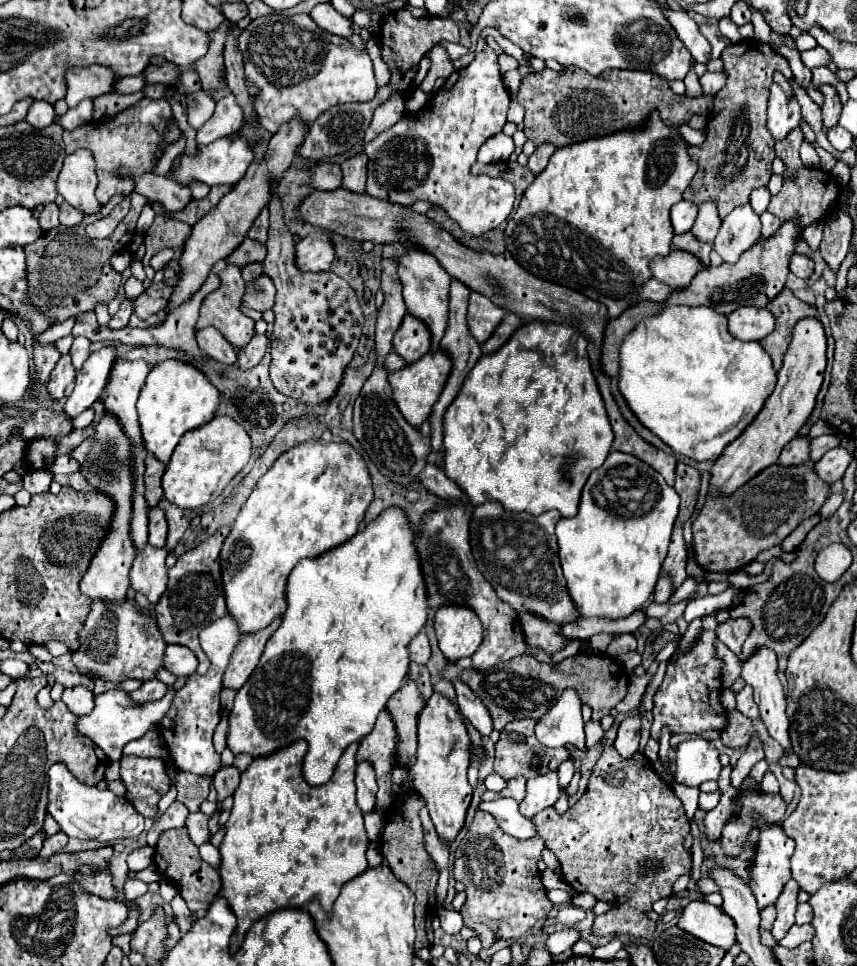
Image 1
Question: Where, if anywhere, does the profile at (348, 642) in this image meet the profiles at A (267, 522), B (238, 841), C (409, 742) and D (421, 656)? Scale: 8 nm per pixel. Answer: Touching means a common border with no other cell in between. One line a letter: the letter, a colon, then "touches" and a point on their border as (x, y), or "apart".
A: touches (312, 557)
B: touches (303, 759)
C: touches (395, 691)
D: touches (410, 642)

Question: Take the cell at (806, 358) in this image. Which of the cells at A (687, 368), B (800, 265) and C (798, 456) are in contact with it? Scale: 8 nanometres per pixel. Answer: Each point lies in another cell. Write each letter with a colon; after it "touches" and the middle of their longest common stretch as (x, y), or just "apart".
A: touches (752, 420)
B: apart
C: touches (783, 447)

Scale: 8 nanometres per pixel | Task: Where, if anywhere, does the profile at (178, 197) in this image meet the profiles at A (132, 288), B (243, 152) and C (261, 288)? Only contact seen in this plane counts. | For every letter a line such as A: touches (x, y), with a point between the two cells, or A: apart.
A: apart
B: touches (176, 180)
C: apart

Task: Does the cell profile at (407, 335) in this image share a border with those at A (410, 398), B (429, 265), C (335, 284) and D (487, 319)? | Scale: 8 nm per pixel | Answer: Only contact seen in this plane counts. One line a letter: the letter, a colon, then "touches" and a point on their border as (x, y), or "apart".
A: touches (419, 359)
B: touches (426, 325)
C: apart
D: apart

